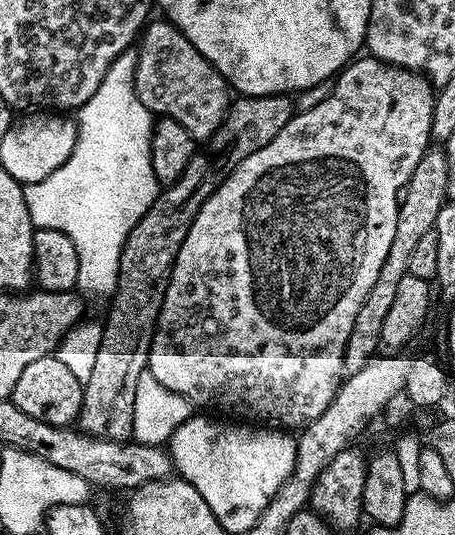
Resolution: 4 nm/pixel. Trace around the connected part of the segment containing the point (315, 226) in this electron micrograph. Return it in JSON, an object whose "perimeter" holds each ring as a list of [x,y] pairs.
{"perimeter":[[[359,56],[348,62],[339,71],[331,88],[331,94],[325,95],[316,106],[296,112],[289,124],[285,124],[285,128],[281,128],[281,132],[265,144],[265,148],[257,148],[253,156],[245,156],[245,160],[233,168],[229,177],[211,193],[209,200],[201,204],[177,252],[171,277],[167,279],[159,324],[151,341],[147,369],[157,376],[157,384],[165,384],[169,392],[185,396],[192,407],[204,406],[207,409],[204,411],[218,412],[228,419],[242,420],[247,424],[266,424],[287,432],[299,432],[317,420],[325,408],[329,408],[345,377],[343,357],[349,332],[353,332],[353,320],[357,320],[357,312],[361,304],[365,304],[365,296],[369,296],[369,288],[373,288],[377,281],[377,272],[381,272],[381,264],[385,264],[385,255],[397,233],[397,192],[407,186],[409,176],[413,176],[413,168],[417,168],[421,156],[433,142],[431,125],[436,91],[424,75],[390,66],[370,56]]]}

